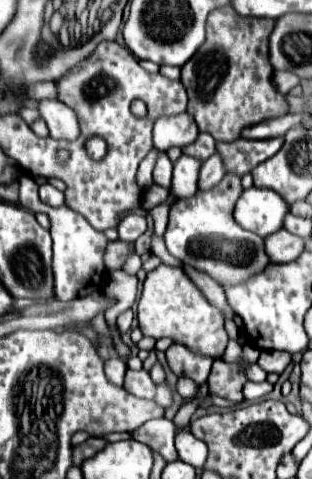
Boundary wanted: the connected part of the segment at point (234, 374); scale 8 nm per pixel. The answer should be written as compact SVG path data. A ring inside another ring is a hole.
M243 345L243 353L241 359L235 363L227 363L227 361L215 361L211 375L209 375L209 393L215 393L219 397L229 399L231 403L239 405L243 403L243 391L241 387L249 381L245 375L245 367L253 365L259 357L259 349L253 345Z

